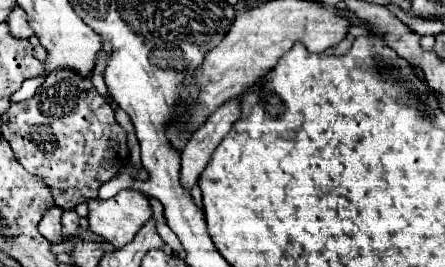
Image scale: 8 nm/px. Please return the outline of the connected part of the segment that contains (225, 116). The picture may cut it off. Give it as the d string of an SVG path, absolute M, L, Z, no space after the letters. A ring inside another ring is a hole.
M236 100L218 108L198 130L192 140L188 140L186 148L182 150L182 168L180 168L180 184L186 192L198 182L200 172L206 168L216 144L228 134L228 128L234 124L240 108L236 108Z

